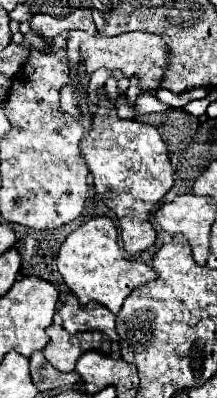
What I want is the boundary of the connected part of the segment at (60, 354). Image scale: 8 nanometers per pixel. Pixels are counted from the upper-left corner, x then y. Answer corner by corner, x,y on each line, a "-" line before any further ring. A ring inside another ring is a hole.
50,325
48,327
48,345
42,349
46,361
50,361
50,365
54,365
58,371
74,371
74,365
78,361
78,357
88,351
88,337
84,337
88,333
68,333
64,327
60,325
-
84,337
84,339
82,339
-
86,341
86,343
82,343

